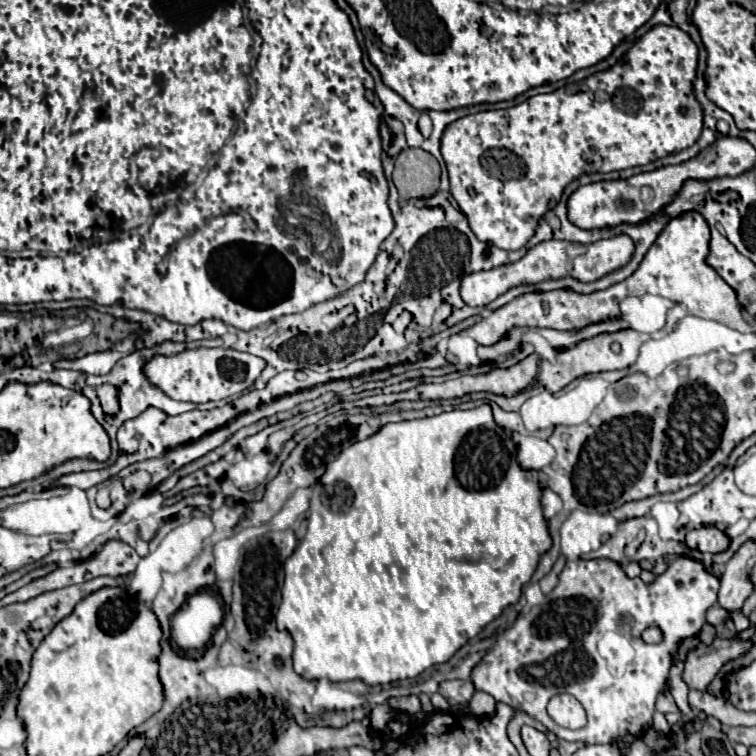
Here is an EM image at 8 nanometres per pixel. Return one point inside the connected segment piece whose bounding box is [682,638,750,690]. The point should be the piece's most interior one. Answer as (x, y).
(702, 664)

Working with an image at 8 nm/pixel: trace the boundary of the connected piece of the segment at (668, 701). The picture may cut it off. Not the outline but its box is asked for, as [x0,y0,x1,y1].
[656,690,678,714]

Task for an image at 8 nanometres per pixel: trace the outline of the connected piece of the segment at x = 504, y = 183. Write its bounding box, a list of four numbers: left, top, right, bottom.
[440,24,702,250]

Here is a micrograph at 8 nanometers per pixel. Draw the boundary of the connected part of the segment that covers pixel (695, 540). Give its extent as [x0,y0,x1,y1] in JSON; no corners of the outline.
[686,526,730,554]

